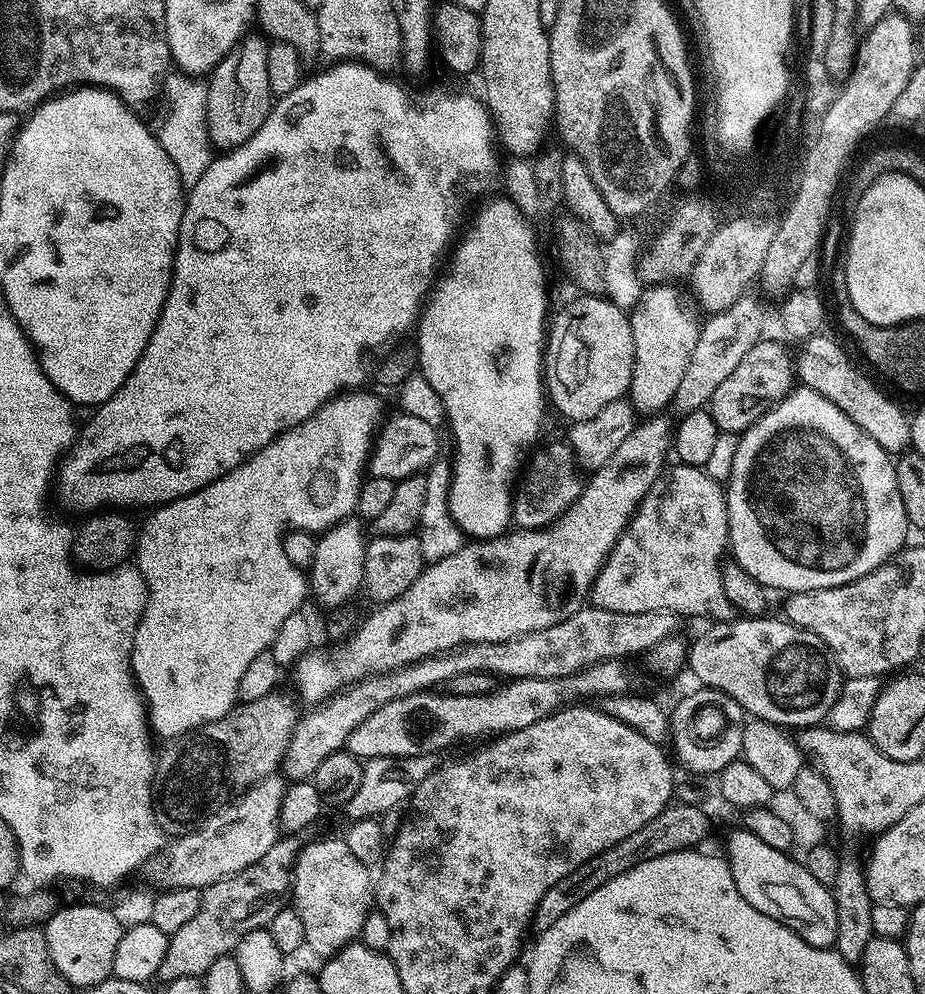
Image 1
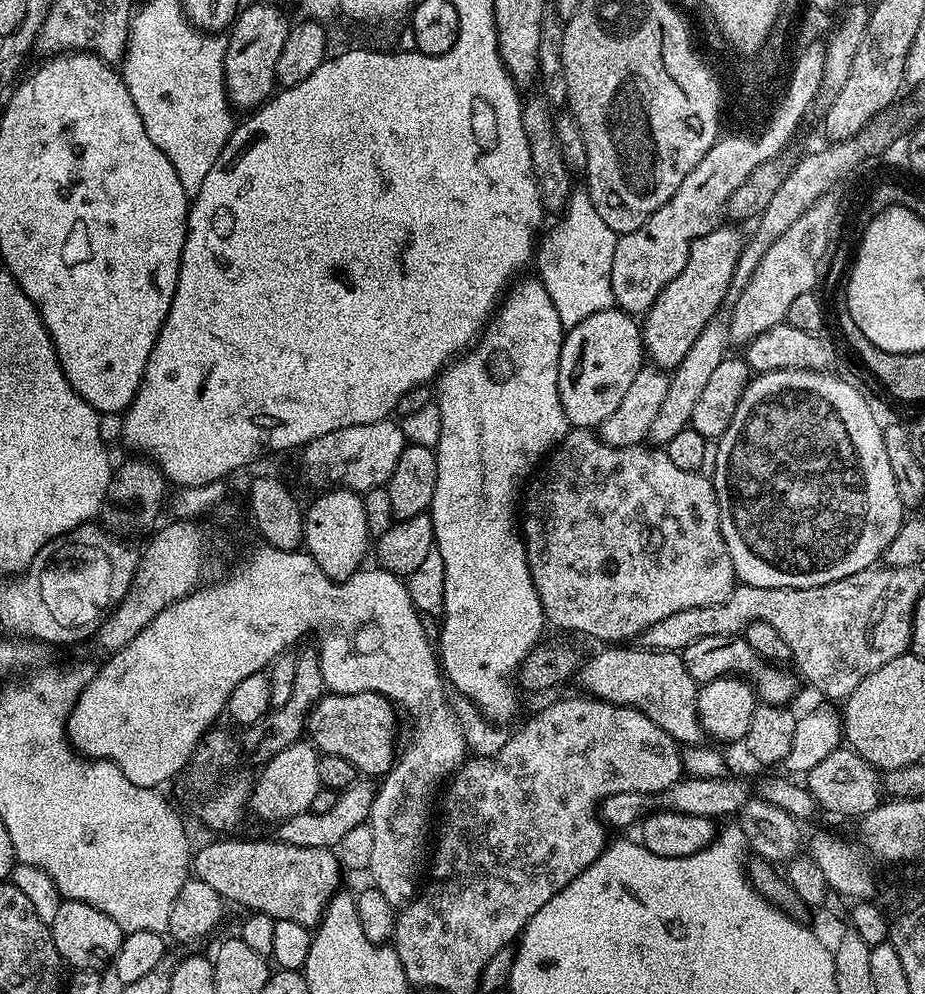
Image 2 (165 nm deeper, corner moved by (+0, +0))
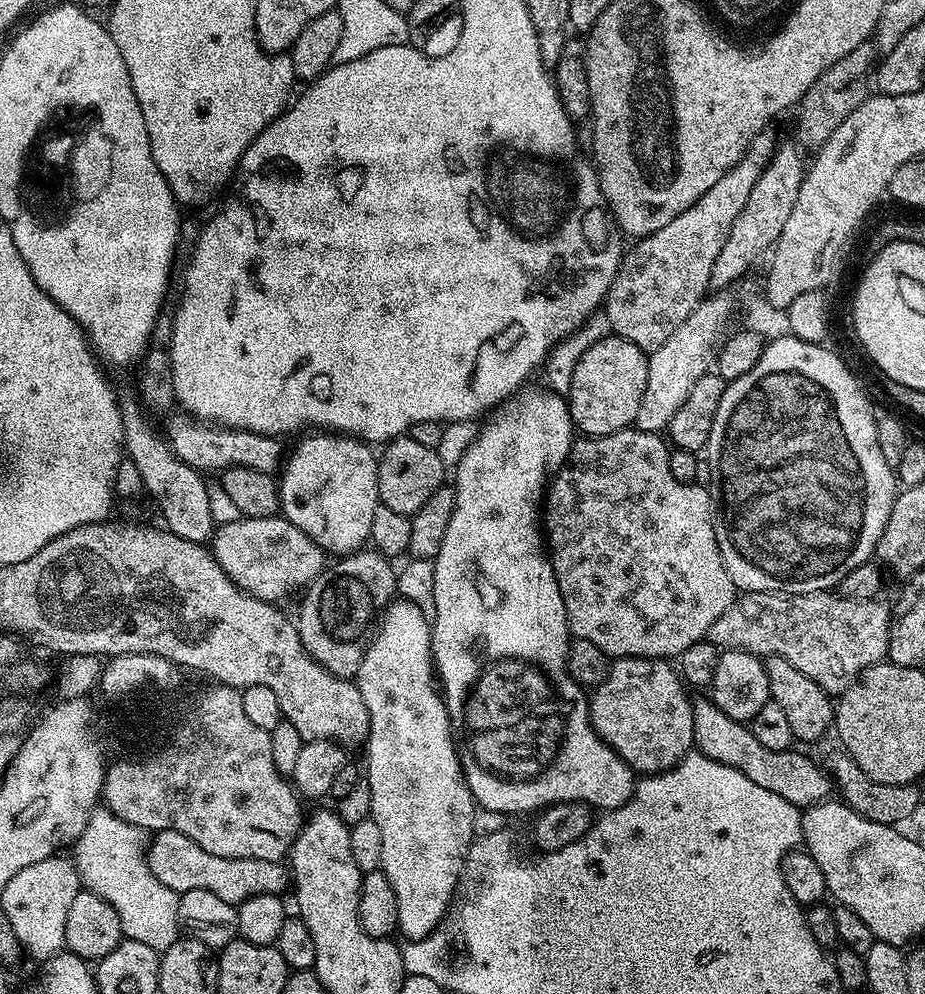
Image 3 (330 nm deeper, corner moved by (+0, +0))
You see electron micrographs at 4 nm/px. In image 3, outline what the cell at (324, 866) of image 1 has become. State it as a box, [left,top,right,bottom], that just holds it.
[146,830,290,906]

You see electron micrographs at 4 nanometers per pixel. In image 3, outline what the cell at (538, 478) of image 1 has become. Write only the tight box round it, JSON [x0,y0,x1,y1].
[542,428,738,660]

